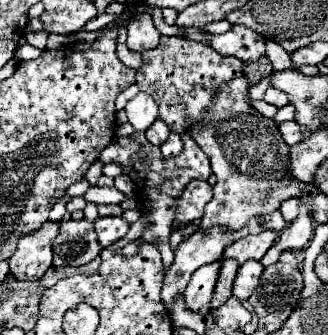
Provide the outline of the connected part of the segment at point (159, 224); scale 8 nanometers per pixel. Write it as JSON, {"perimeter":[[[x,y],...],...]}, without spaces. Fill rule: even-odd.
{"perimeter":[[[134,132],[132,136],[116,138],[112,144],[108,144],[100,152],[100,160],[104,164],[120,162],[124,166],[124,172],[130,174],[130,178],[134,180],[138,194],[140,194],[142,210],[150,212],[150,222],[152,222],[152,226],[148,226],[148,230],[144,230],[144,238],[152,238],[152,242],[160,242],[160,254],[164,260],[164,266],[168,266],[168,262],[172,262],[169,238],[170,232],[172,232],[172,218],[174,218],[174,198],[176,198],[176,194],[180,194],[180,190],[184,190],[188,180],[194,180],[194,178],[206,180],[212,174],[208,156],[200,150],[200,146],[194,142],[194,138],[188,132],[184,132],[184,150],[178,156],[164,160],[160,156],[160,148],[150,144],[146,140],[144,132]]]}

